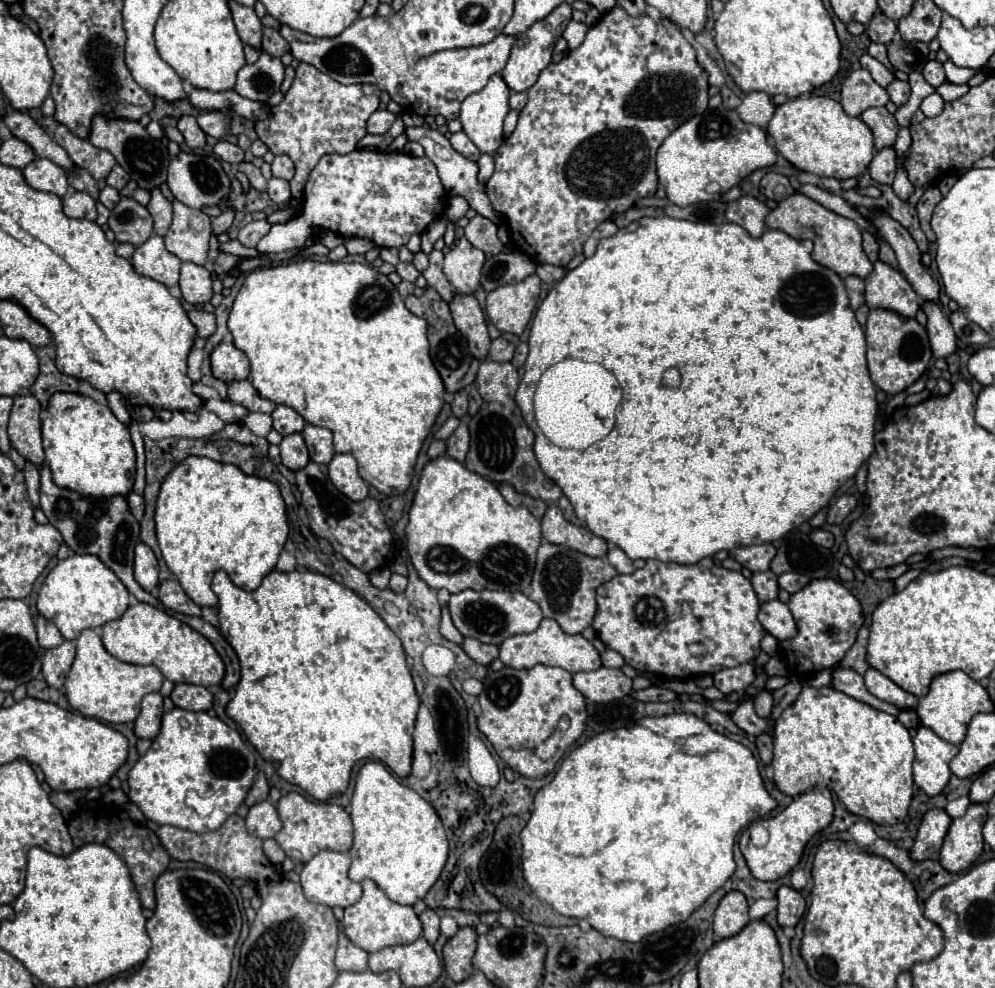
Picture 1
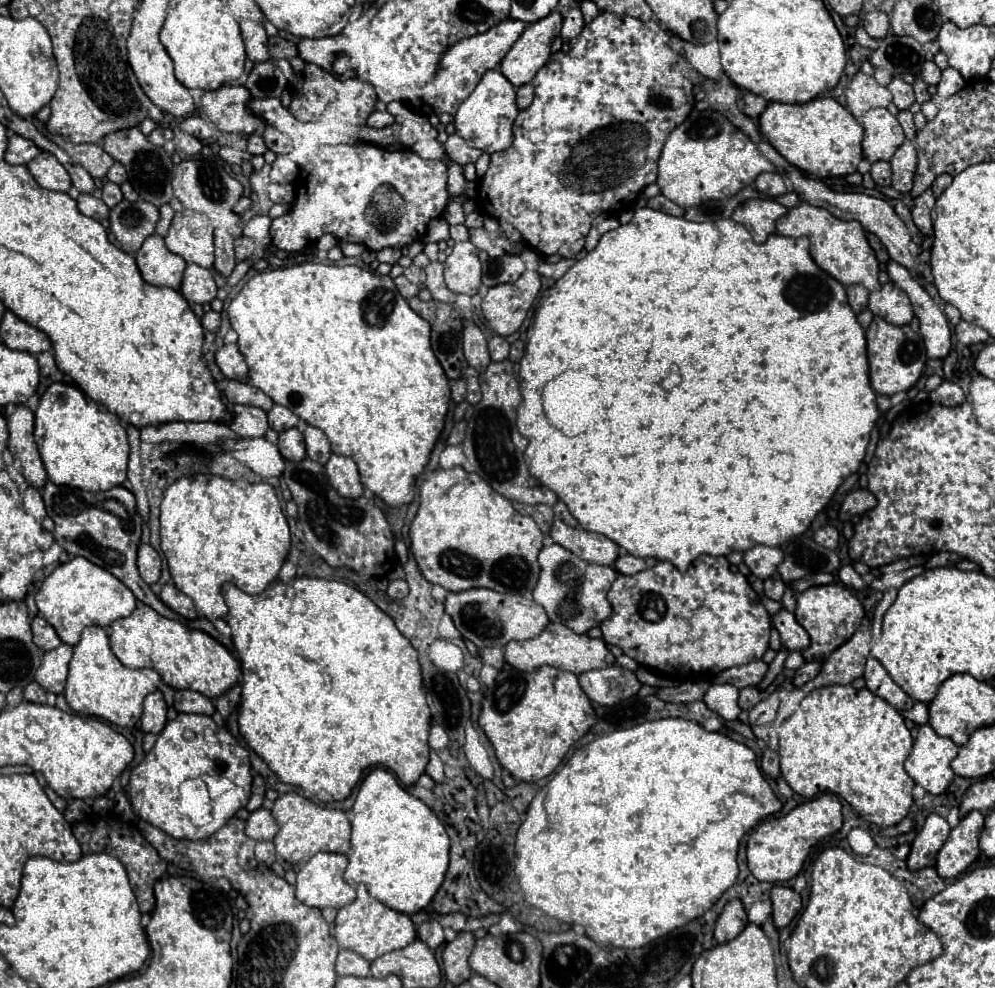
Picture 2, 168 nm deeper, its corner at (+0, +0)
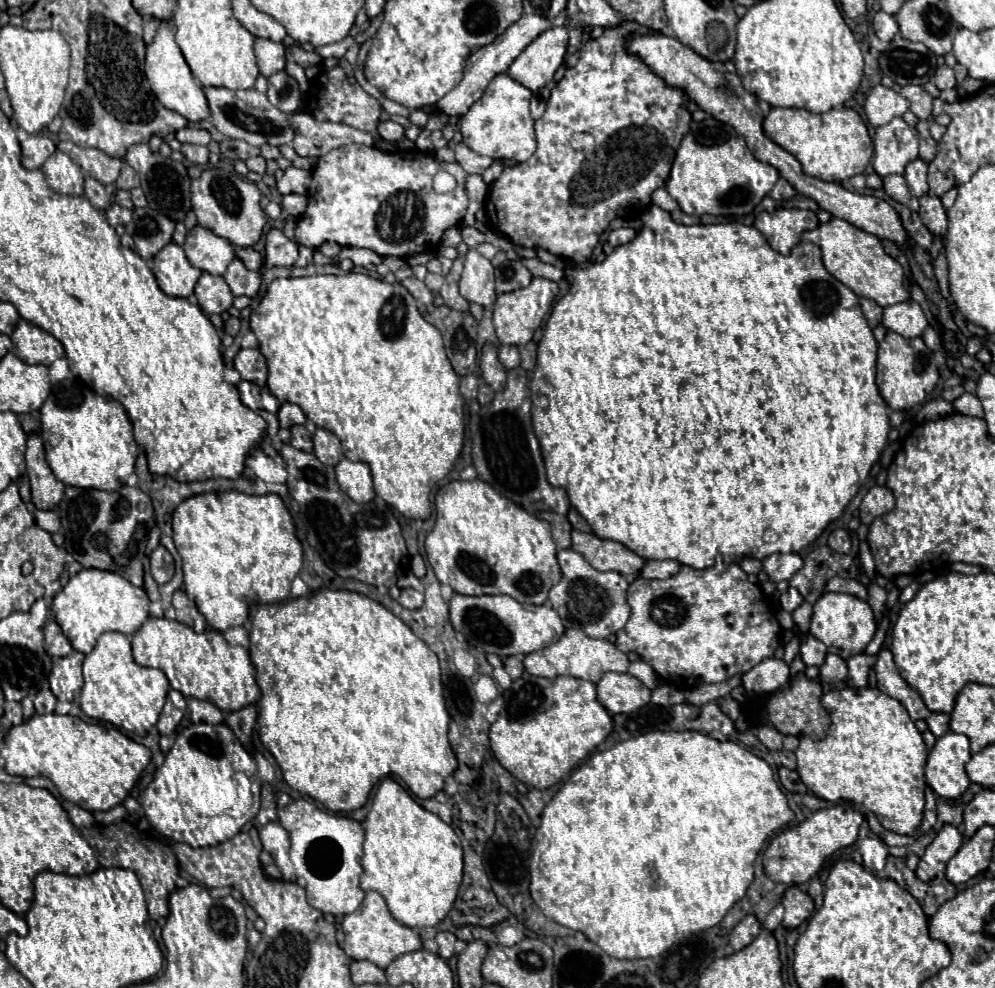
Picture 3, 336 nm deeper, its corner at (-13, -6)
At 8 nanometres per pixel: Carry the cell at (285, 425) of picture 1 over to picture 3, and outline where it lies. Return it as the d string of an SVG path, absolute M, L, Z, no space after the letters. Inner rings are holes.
M282 403L278 409L278 421L280 421L280 427L290 429L292 425L302 425L306 421L306 417L298 405Z

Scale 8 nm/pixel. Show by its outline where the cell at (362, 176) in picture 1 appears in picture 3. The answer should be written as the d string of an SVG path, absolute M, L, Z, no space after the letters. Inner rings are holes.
M344 145L338 149L332 149L324 157L318 159L316 169L312 173L312 189L308 195L308 209L304 213L304 219L296 225L296 237L302 245L316 249L324 241L334 241L340 247L364 247L370 249L382 257L394 255L400 259L406 259L410 255L422 253L430 245L440 245L440 239L446 229L460 225L462 217L468 207L468 197L464 189L464 181L468 173L458 163L440 163L436 157L428 157L430 153L422 153L418 149L398 149L392 153L380 151L376 147L366 145ZM446 169L456 177L456 191L438 195L432 191L432 177L436 171Z

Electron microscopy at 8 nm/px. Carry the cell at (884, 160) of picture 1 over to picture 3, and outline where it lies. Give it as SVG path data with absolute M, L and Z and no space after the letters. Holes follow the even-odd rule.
M888 175L888 177L884 177L884 191L888 193L888 197L892 197L894 201L898 201L902 205L908 205L908 201L912 197L902 175Z

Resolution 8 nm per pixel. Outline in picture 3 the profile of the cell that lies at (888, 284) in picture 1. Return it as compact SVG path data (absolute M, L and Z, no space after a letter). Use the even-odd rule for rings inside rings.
M906 301L906 303L896 303L886 307L882 325L888 331L902 335L904 339L914 339L924 333L924 329L928 327L928 321L918 303Z

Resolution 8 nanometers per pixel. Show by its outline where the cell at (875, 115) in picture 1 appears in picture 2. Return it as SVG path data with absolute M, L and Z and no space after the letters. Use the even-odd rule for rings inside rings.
M883 107L867 111L861 117L861 123L865 127L863 151L869 161L879 161L879 159L889 161L895 149L905 141L905 133L896 116L891 115Z

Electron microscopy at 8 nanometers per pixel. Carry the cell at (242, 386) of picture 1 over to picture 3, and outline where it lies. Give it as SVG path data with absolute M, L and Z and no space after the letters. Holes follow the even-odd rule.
M240 381L238 383L238 391L240 391L240 399L246 407L254 409L254 411L260 411L262 409L262 403L260 403L260 387L254 385L254 383L248 383L248 381Z

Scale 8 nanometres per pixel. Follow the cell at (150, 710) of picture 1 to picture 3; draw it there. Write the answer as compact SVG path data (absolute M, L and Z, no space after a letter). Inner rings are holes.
M166 699L164 709L162 709L162 715L158 719L158 731L160 735L168 735L168 737L174 737L174 731L180 725L181 719L184 716L185 711L176 708L170 699Z

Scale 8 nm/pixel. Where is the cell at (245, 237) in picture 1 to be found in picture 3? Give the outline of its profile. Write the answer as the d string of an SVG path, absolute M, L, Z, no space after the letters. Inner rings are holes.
M236 249L236 257L246 265L250 271L260 271L262 269L262 257L254 249Z

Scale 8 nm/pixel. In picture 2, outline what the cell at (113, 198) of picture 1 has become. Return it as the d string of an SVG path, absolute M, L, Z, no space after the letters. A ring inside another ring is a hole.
M105 183L103 185L103 203L111 209L111 207L115 207L119 201L123 199L123 195L121 195L121 189L119 189L119 185L115 185L115 183Z

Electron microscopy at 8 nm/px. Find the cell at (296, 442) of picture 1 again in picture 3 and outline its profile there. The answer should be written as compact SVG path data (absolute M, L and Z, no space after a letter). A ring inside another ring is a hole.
M296 425L296 427L292 427L290 433L292 433L292 437L290 437L292 447L302 449L302 451L308 451L308 453L312 451L312 435L306 431L304 425Z

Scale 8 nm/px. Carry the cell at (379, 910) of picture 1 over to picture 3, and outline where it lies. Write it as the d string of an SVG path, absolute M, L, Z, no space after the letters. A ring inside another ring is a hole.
M368 891L362 905L354 913L344 917L342 931L344 931L344 953L356 961L366 959L366 961L378 965L380 969L386 969L396 957L410 953L410 951L418 951L422 947L418 933L410 927L400 925L390 915L384 897L376 891Z

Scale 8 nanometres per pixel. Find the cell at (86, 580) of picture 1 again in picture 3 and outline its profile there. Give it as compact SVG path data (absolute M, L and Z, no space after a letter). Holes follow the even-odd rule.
M82 569L70 577L68 585L54 597L52 613L64 635L68 635L72 647L86 655L96 647L98 637L106 631L120 631L124 635L136 633L150 617L150 599L142 587L134 587L112 571Z

